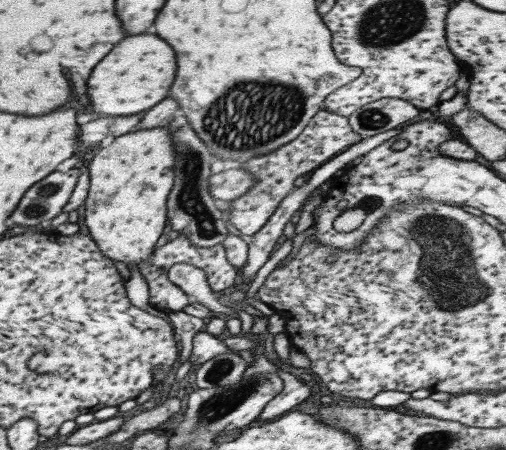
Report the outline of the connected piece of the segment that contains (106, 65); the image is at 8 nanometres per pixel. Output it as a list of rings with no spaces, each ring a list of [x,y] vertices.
[[[126,36],[92,68],[86,80],[90,110],[102,116],[132,116],[152,108],[168,94],[176,72],[174,62],[172,48],[158,36]]]

